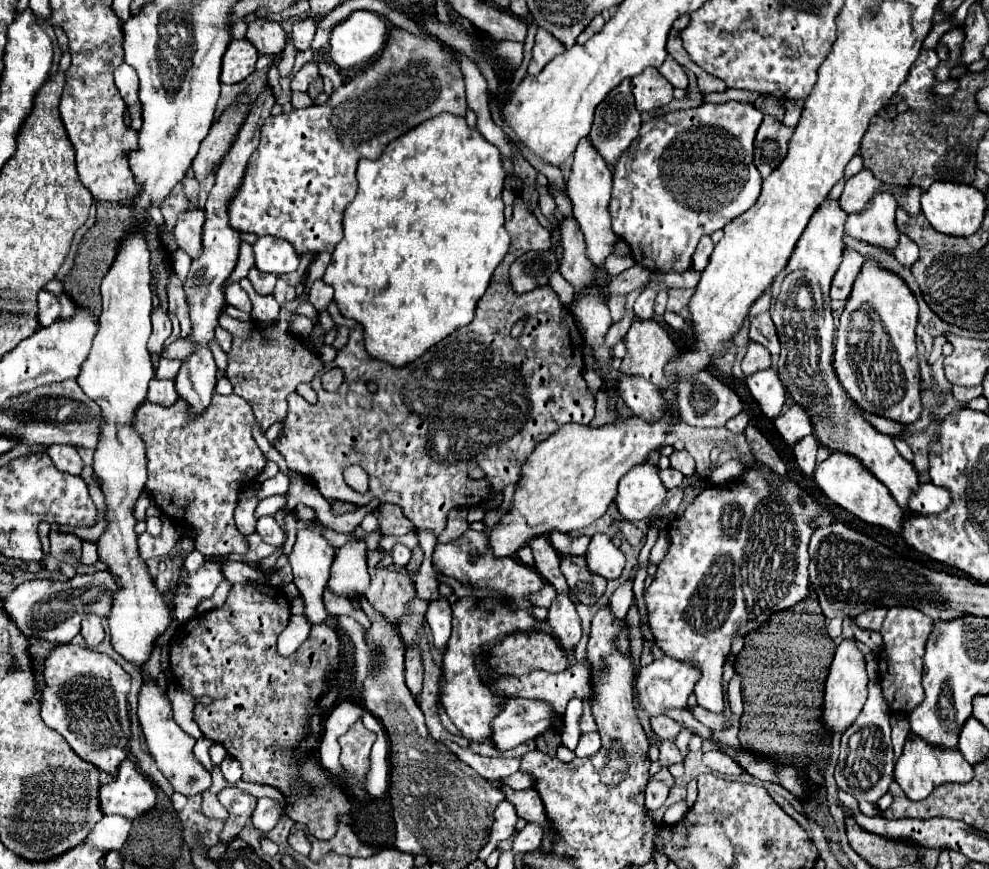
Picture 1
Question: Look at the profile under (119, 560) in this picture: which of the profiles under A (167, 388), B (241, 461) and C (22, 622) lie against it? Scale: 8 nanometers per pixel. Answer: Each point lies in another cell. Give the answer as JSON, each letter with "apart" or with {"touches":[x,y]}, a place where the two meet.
{"A":{"touches":[148,388]},"B":{"touches":[144,444]},"C":{"touches":[115,590]}}

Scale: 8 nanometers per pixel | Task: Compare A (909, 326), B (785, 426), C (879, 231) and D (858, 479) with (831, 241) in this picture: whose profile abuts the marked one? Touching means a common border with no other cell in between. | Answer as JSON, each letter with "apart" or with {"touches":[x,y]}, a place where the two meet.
{"A":{"touches":[836,373]},"B":{"touches":[807,415]},"C":{"touches":[844,225]},"D":{"touches":[874,476]}}

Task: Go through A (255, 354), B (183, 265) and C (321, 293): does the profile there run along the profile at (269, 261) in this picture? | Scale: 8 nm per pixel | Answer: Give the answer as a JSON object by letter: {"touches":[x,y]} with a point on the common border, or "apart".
{"A":"apart","B":"apart","C":"apart"}

